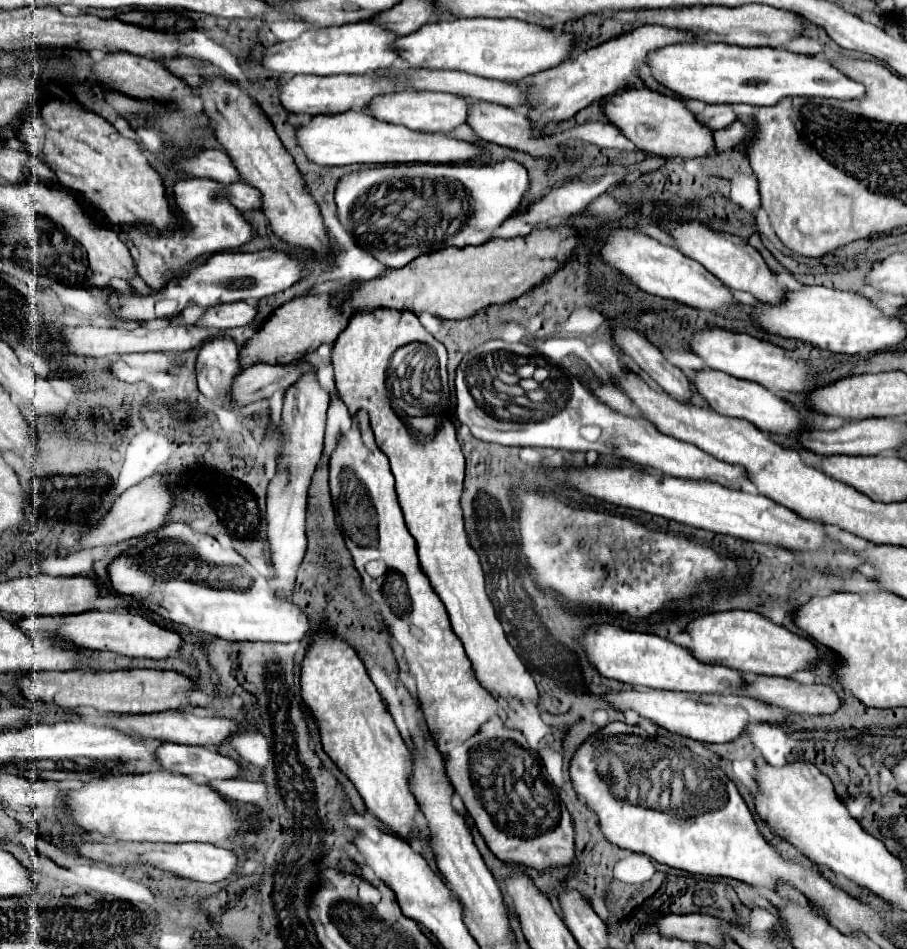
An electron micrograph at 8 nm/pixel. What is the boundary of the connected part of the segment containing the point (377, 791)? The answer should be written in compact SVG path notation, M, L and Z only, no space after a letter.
M324 631L314 635L302 661L302 699L318 721L324 751L350 777L384 829L406 841L418 839L416 815L420 805L410 789L412 753L402 741L364 663L348 643Z

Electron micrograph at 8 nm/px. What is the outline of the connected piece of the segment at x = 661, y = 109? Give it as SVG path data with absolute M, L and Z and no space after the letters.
M648 87L618 91L604 103L604 113L642 151L682 159L710 159L720 155L712 129L702 125L680 99L656 93Z

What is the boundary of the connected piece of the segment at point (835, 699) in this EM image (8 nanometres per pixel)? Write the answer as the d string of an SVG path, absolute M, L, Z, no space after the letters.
M758 675L744 693L798 715L832 715L842 707L842 699L832 687L806 685L786 677Z

